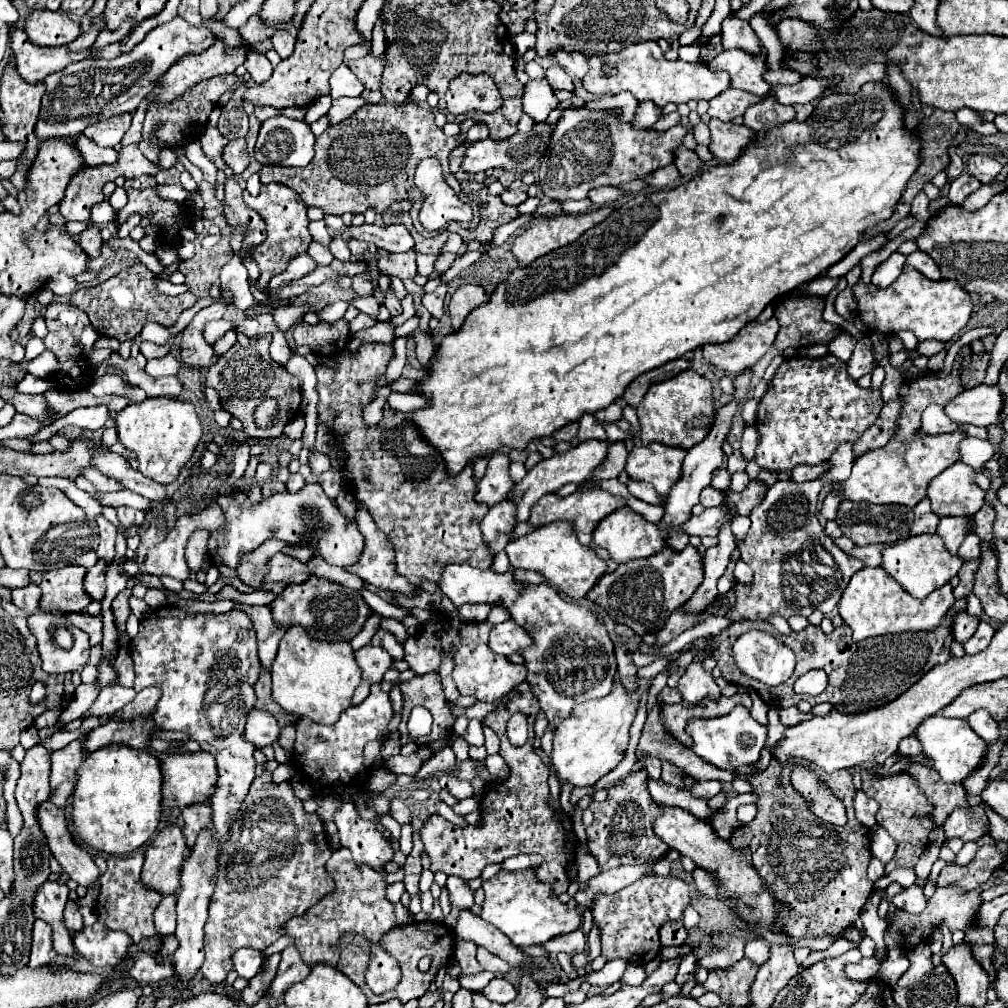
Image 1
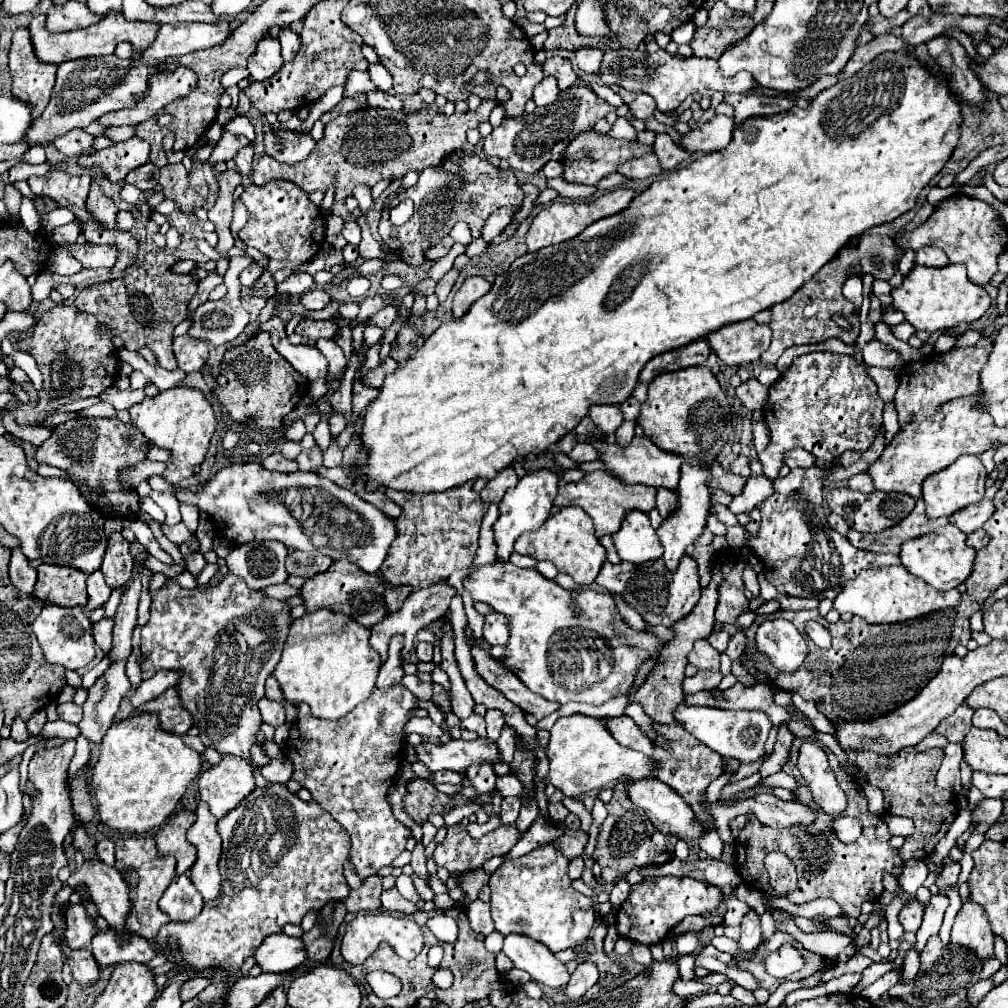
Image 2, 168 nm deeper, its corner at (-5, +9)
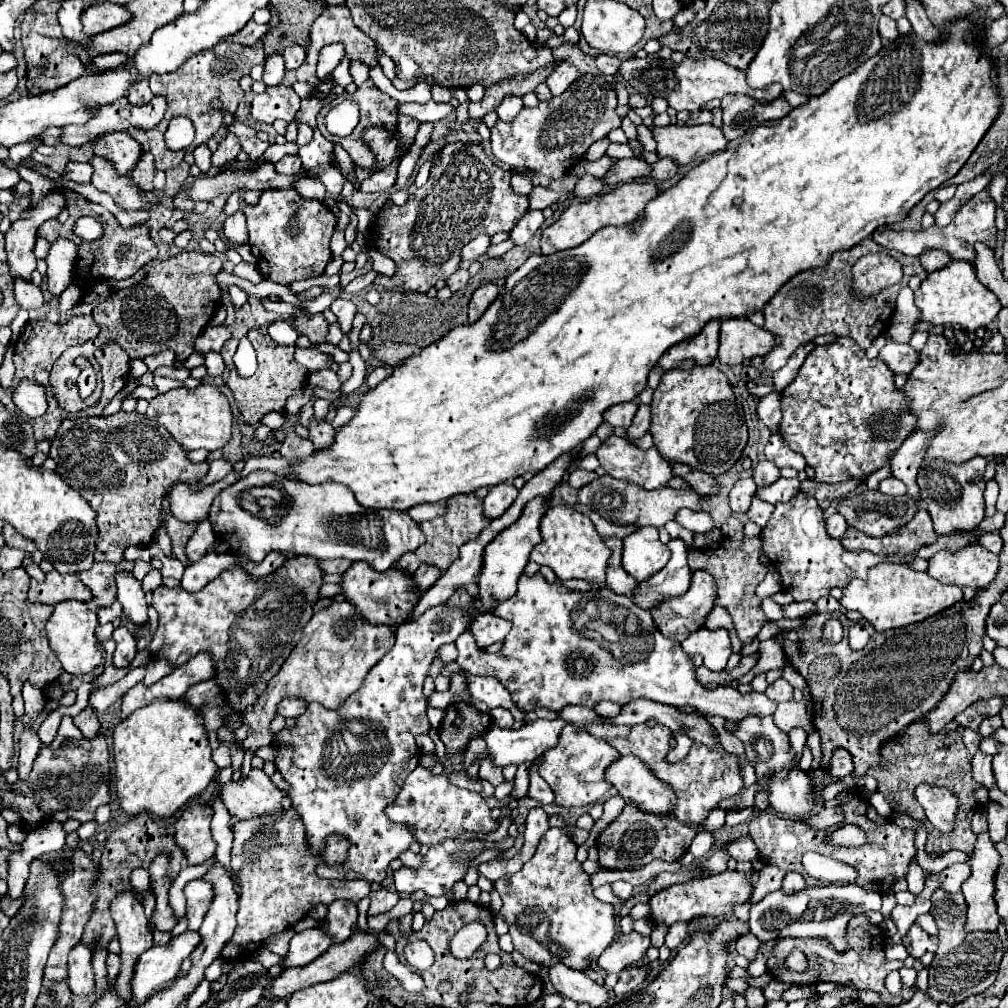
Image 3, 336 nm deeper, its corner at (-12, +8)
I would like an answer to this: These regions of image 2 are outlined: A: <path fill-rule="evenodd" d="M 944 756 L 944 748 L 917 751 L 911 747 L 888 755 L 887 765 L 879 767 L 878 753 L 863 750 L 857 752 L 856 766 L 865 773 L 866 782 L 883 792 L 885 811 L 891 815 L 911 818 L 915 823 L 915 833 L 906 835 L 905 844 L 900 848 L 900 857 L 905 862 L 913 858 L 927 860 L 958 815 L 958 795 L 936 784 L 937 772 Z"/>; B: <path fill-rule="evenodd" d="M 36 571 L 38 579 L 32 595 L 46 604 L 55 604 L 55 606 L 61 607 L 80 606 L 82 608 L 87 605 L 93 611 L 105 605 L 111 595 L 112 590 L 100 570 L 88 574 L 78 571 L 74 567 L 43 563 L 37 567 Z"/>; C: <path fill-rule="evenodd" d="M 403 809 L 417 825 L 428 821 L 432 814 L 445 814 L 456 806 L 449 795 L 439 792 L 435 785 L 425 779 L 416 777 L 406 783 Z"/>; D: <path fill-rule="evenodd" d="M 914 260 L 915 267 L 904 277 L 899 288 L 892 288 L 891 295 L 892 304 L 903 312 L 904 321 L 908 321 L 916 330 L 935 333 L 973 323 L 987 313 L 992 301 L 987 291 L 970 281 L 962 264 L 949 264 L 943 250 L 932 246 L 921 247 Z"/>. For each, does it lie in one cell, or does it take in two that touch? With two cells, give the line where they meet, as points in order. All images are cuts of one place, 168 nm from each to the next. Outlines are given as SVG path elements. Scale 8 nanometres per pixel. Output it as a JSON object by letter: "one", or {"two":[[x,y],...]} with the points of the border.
{"A":"one","B":{"two":[[89,574],[85,581],[87,604]]},"C":"one","D":{"two":[[948,264],[940,267],[923,264],[916,265]]}}

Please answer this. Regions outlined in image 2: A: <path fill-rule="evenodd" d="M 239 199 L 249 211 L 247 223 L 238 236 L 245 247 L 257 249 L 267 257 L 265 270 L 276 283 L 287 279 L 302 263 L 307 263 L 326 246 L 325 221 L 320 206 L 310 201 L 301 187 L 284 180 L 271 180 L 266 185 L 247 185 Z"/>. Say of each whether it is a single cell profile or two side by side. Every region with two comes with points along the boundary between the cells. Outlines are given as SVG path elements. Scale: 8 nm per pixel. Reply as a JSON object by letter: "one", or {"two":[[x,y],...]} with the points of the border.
{"A":"one"}

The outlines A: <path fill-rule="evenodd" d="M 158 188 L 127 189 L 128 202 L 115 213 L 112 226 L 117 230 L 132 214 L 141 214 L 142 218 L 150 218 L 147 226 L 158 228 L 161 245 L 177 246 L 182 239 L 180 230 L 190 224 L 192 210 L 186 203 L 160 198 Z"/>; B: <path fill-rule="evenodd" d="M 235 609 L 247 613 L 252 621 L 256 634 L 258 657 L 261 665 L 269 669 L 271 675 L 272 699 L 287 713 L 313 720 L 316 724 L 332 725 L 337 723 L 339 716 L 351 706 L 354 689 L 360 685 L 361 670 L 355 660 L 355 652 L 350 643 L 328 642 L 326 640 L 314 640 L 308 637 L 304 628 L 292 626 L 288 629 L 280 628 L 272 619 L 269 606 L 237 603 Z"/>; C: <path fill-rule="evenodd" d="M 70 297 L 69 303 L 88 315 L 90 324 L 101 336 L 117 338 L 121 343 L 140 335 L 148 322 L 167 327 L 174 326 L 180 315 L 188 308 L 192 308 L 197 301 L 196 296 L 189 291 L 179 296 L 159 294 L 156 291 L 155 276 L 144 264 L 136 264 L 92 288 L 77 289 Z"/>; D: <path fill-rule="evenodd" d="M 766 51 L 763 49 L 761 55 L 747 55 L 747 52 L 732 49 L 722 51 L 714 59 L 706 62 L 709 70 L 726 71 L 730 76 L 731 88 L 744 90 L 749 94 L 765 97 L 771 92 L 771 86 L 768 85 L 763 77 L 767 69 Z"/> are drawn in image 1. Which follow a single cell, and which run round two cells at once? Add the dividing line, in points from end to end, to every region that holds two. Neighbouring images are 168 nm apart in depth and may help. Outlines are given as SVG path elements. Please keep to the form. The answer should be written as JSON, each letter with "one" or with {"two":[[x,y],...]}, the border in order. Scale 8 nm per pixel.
{"A":"one","B":{"two":[[286,629],[279,640],[276,653],[269,668]]},"C":"one","D":"one"}

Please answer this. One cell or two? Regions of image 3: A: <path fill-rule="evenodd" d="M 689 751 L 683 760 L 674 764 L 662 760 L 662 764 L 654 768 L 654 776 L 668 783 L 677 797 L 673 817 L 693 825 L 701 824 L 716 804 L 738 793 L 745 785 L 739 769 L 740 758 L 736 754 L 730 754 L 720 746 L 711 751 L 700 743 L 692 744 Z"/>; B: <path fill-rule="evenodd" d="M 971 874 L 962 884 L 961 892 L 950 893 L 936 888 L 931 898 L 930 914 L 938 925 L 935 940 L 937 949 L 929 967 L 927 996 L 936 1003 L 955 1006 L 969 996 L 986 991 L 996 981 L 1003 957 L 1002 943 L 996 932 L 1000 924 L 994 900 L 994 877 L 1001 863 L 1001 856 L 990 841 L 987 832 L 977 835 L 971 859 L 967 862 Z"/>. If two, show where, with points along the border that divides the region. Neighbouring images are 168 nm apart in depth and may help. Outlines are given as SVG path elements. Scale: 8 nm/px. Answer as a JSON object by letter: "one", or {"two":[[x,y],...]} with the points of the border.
{"A":"one","B":{"two":[[961,892],[966,905],[964,927],[971,932],[979,930],[995,932]]}}

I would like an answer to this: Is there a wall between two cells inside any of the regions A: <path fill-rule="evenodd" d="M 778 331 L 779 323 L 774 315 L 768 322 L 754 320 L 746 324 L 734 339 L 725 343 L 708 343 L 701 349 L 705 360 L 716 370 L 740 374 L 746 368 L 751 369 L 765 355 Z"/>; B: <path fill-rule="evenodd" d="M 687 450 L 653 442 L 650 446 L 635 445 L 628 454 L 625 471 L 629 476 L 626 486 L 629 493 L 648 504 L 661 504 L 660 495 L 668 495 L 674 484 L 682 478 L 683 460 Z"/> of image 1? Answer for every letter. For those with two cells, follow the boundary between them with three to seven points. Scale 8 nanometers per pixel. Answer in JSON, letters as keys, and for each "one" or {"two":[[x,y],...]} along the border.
{"A":"one","B":{"two":[[629,477],[647,482],[659,495]]}}

